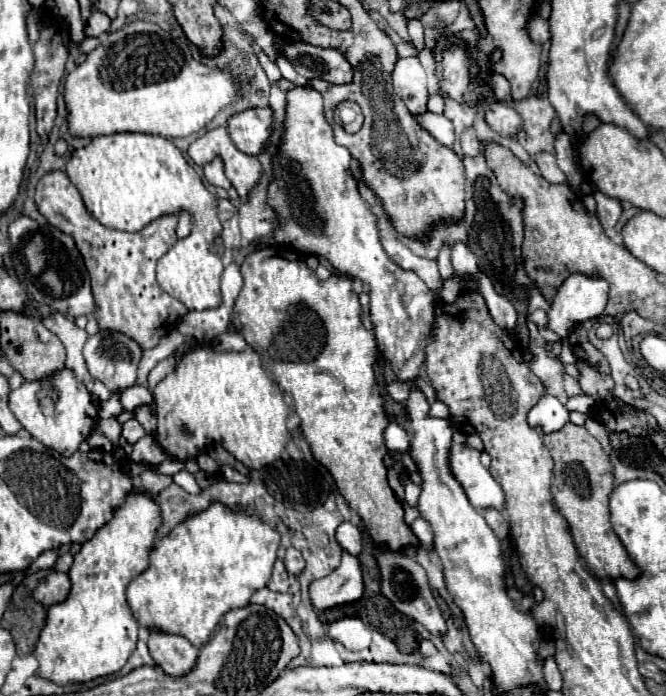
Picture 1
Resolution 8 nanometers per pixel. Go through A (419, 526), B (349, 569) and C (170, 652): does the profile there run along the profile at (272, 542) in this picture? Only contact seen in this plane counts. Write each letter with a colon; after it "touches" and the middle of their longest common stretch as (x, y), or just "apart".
A: apart
B: apart
C: touches (174, 633)

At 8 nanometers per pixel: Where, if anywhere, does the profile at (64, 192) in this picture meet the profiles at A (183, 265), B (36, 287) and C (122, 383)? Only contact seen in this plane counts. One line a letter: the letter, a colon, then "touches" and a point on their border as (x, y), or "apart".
A: touches (103, 224)
B: touches (82, 260)
C: touches (125, 335)

